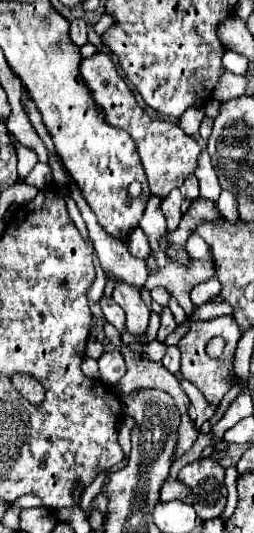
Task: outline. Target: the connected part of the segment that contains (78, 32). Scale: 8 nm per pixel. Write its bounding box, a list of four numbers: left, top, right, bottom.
[70,20,86,46]

